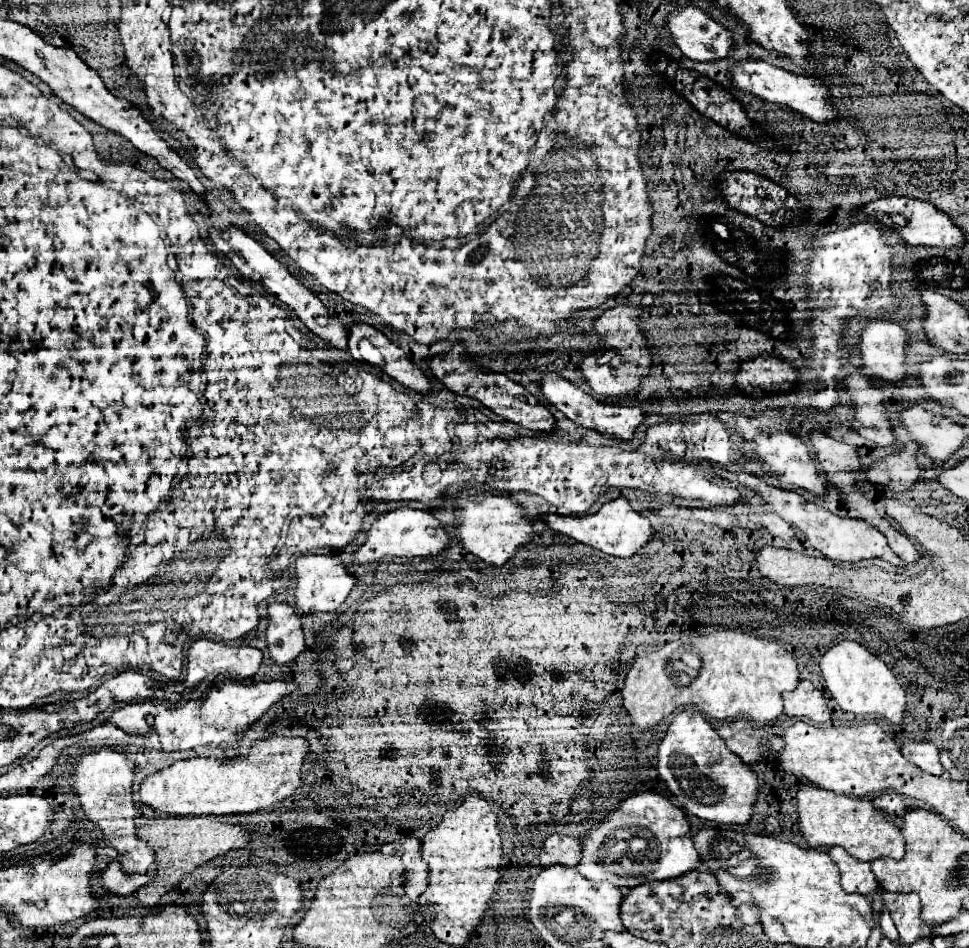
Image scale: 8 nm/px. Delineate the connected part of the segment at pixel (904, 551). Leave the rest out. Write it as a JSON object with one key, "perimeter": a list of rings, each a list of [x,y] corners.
{"perimeter":[[[878,523],[876,527],[880,527],[880,531],[888,537],[890,549],[892,549],[896,555],[900,555],[906,563],[918,563],[918,561],[920,561],[922,553],[914,547],[914,543],[910,541],[910,537],[904,535],[898,527],[892,527],[892,525],[888,525],[888,523],[882,523],[882,525]]]}

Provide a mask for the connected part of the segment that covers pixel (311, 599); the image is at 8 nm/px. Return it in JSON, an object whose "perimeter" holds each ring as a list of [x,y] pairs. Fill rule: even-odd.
{"perimeter":[[[302,555],[296,561],[298,571],[298,591],[296,591],[296,609],[304,613],[334,613],[346,601],[350,591],[356,585],[354,575],[342,563],[340,557],[330,555]]]}

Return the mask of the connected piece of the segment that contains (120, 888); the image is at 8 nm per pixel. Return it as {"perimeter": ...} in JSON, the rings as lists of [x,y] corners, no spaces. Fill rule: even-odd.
{"perimeter":[[[112,861],[104,871],[102,871],[102,883],[106,889],[110,889],[116,895],[132,895],[140,887],[148,885],[152,881],[152,875],[130,875],[122,871],[122,865],[118,861]]]}

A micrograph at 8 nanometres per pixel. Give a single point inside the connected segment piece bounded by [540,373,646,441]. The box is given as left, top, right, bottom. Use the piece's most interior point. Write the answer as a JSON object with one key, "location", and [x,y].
{"location":[619,421]}

